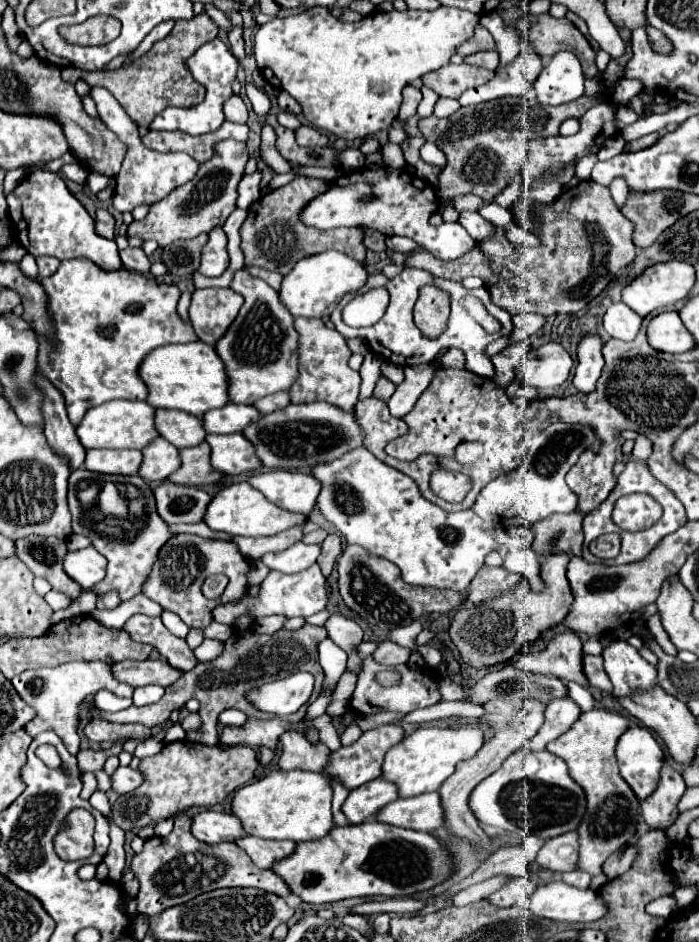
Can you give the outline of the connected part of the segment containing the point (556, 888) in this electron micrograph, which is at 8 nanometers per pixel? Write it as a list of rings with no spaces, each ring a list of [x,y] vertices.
[[[552,880],[546,886],[538,886],[530,906],[532,912],[554,922],[594,922],[600,920],[608,906],[594,890],[582,890],[562,880]]]

